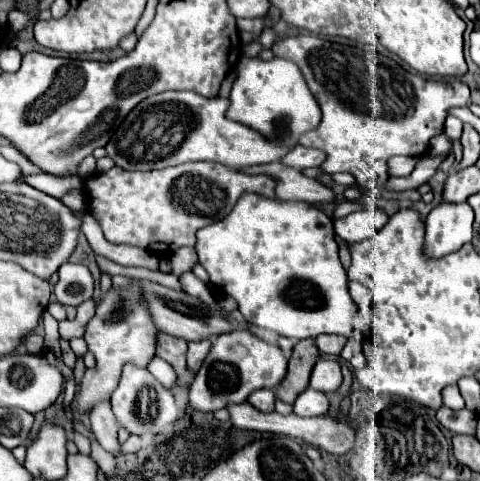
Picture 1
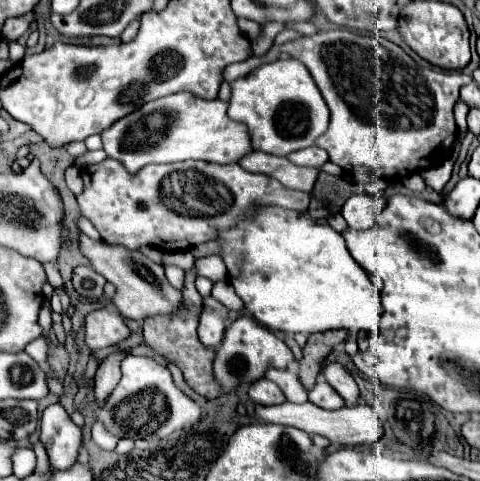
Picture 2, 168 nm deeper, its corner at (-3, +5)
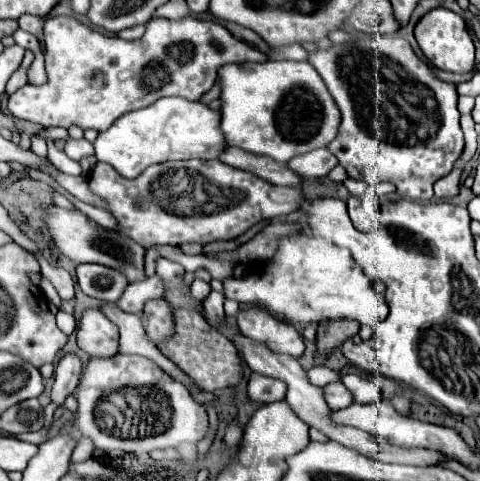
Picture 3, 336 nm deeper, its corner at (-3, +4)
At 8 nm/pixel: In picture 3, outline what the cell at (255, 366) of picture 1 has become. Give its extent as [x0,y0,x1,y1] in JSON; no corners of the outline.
[237,307,305,357]

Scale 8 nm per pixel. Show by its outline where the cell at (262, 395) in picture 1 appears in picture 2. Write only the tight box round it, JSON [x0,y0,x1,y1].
[249,378,285,406]

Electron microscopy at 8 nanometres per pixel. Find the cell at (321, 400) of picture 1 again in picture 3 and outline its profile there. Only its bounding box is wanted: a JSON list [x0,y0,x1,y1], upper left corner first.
[325,383,353,411]

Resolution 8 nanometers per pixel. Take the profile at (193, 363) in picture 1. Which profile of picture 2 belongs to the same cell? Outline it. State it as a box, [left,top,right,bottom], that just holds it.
[197,308,223,348]

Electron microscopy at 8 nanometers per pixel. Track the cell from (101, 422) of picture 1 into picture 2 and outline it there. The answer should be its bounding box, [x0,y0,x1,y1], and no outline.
[95,350,125,404]

